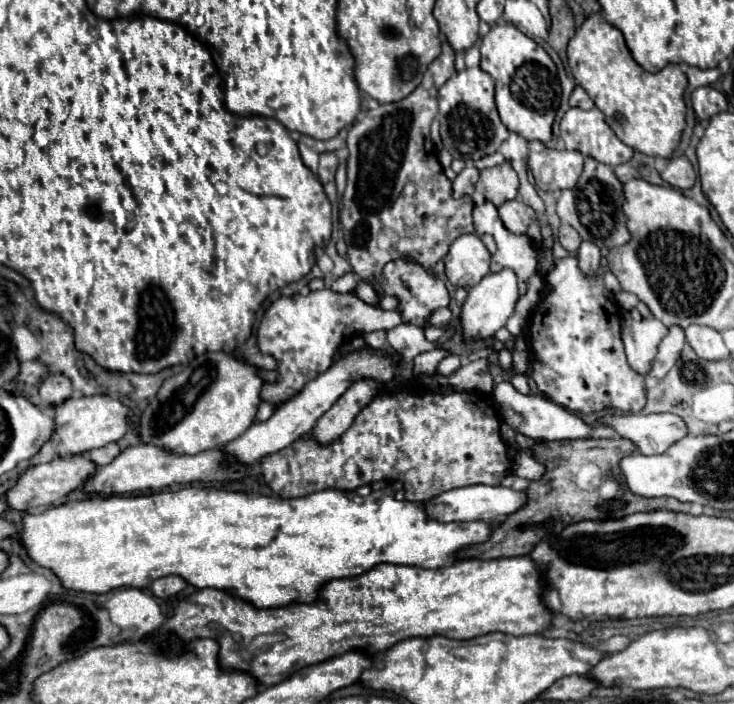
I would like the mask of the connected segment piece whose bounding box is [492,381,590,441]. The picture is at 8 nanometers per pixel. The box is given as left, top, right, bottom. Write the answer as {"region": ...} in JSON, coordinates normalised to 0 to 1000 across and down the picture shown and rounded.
{"region":[[[684,541],[673,553],[673,572],[681,581],[684,595],[706,615],[725,621],[728,626],[760,626],[760,624],[798,624],[804,615],[804,604],[798,604],[793,595],[771,584],[768,578],[752,572],[749,567],[738,561],[711,561],[706,558],[692,541]]]}

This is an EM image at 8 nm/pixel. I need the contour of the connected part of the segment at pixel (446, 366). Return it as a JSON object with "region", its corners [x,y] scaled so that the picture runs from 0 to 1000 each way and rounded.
{"region":[[[610,504],[610,507],[605,507],[605,513],[599,513],[599,518],[597,518],[597,530],[599,533],[613,533],[613,530],[619,530],[621,524],[627,521],[627,510],[621,507],[621,504]]]}

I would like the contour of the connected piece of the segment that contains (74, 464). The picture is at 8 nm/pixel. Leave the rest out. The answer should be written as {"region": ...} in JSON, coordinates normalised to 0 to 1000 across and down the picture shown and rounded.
{"region":[[[117,646],[109,649],[74,649],[68,658],[57,658],[49,663],[41,663],[33,675],[25,678],[25,686],[19,695],[14,695],[5,709],[16,723],[25,726],[41,726],[46,720],[57,717],[79,717],[90,712],[90,703],[101,695],[106,695],[117,680],[123,680],[131,669],[131,658],[123,655]]]}

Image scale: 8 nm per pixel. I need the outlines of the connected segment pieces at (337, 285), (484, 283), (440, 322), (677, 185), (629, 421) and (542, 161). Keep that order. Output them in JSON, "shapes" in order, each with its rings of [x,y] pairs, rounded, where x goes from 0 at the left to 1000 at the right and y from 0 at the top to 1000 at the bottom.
{"shapes":[[[[471,388],[469,393],[463,393],[463,396],[455,399],[452,413],[460,413],[460,416],[482,416],[488,399],[490,399],[490,396],[488,396],[482,388]]],[[[684,382],[681,388],[668,388],[657,393],[657,399],[646,408],[640,408],[638,422],[629,433],[627,445],[627,467],[632,484],[662,484],[673,482],[673,473],[689,462],[695,447],[700,445],[703,428],[706,428],[706,399],[698,382]]],[[[594,439],[594,445],[586,445],[580,464],[608,464],[613,450],[616,450],[613,439]]],[[[929,220],[929,223],[913,226],[910,237],[902,243],[902,254],[918,268],[940,268],[948,257],[948,246],[943,232]]],[[[916,587],[823,589],[815,601],[828,604],[842,621],[861,626],[875,646],[905,643],[918,626],[937,615],[932,598]]],[[[741,212],[738,217],[722,217],[719,234],[736,268],[766,271],[785,263],[796,237],[796,223],[790,214]]]]}

